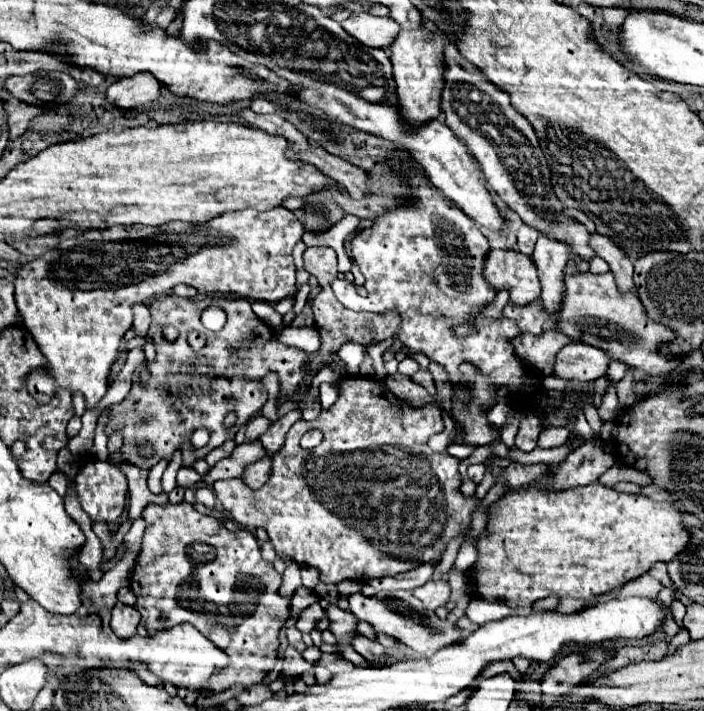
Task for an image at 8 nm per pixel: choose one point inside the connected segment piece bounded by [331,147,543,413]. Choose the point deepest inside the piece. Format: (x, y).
(424, 259)

